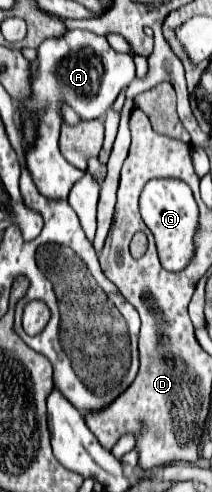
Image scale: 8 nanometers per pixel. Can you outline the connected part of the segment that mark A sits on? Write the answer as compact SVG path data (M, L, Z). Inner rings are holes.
M66 31L60 37L44 39L36 49L38 57L30 61L32 69L32 93L18 105L18 117L24 121L28 113L38 117L36 139L26 147L26 169L40 189L42 195L50 199L66 199L70 187L84 175L84 171L72 167L58 149L60 127L64 123L62 105L70 105L80 119L98 119L102 117L118 93L128 87L128 83L136 77L132 55L118 53L110 47L106 37L88 33L88 31Z

